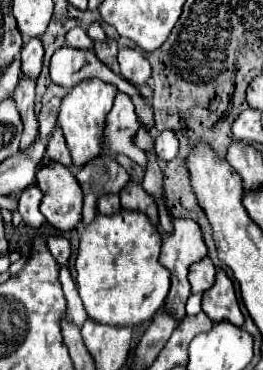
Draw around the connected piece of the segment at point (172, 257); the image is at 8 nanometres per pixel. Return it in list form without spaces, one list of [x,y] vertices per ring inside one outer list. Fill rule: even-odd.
[[[173,218],[173,236],[163,236],[161,264],[171,272],[171,290],[165,304],[171,304],[171,312],[185,318],[185,302],[191,294],[191,284],[187,280],[189,266],[207,256],[207,248],[199,226],[193,220]]]

